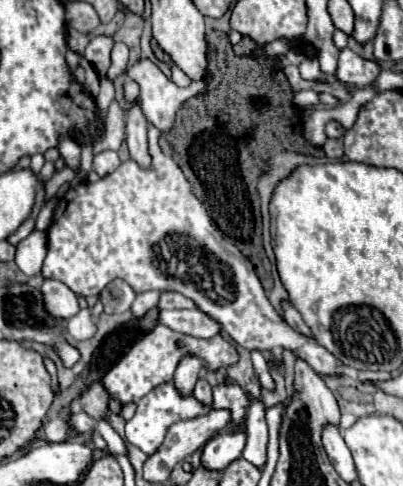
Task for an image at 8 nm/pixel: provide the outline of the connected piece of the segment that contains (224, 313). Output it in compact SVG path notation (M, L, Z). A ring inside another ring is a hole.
M155 139L149 141L149 151L153 155L153 167L149 171L141 169L135 161L125 161L111 175L101 177L97 183L79 183L71 187L63 199L57 203L53 213L53 223L47 229L47 257L43 263L43 277L63 281L77 295L89 297L99 295L107 283L115 277L127 281L135 293L143 291L179 291L191 297L201 311L211 315L221 323L223 331L247 351L281 351L289 349L295 357L305 359L319 375L339 375L343 365L313 337L297 335L281 315L275 311L271 301L261 287L261 281L251 265L251 261L229 241L213 222L203 203L191 193L189 181L183 171L161 153Z

